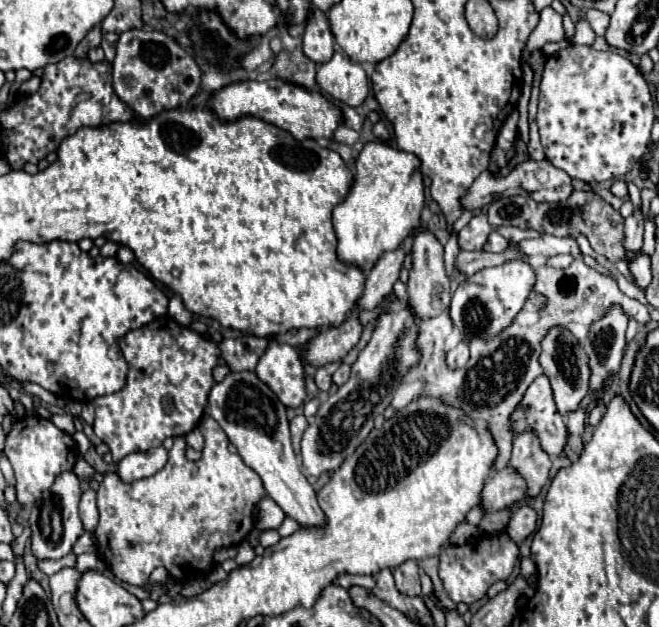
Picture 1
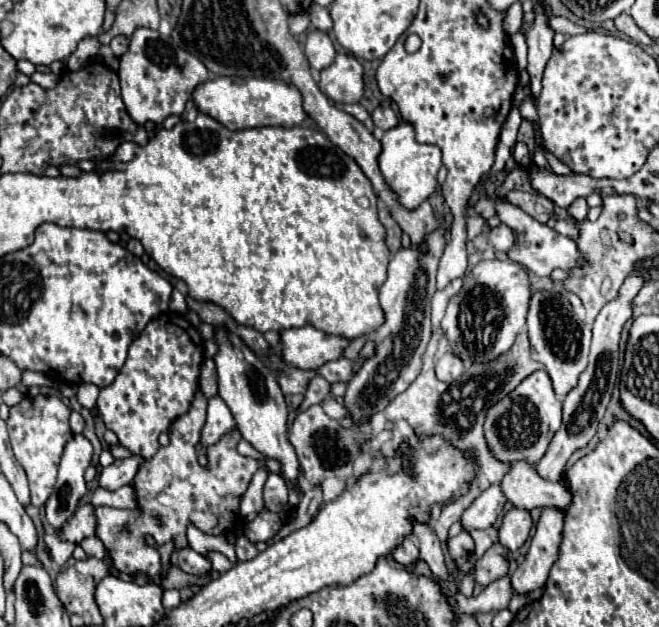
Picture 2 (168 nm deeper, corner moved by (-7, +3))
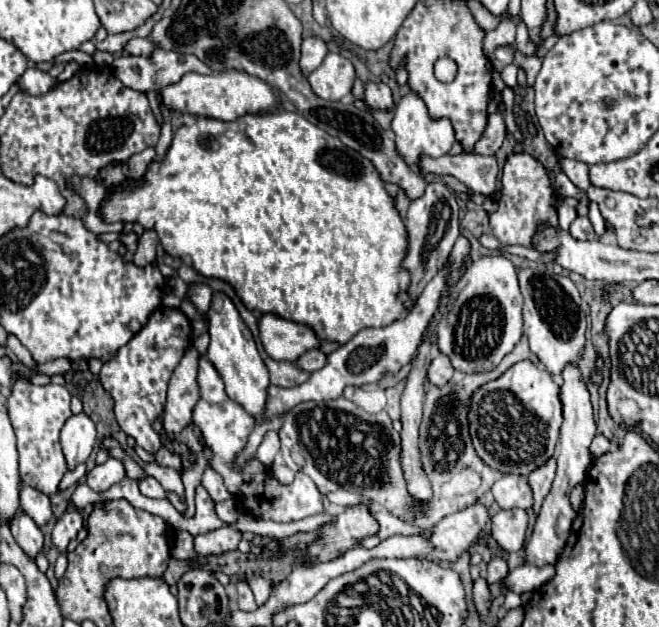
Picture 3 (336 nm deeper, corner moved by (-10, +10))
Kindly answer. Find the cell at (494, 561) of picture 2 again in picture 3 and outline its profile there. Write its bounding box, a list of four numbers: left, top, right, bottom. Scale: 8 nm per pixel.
[487,559,507,585]

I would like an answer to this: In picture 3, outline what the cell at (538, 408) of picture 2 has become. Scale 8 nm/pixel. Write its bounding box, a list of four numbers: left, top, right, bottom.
[467,361,563,475]

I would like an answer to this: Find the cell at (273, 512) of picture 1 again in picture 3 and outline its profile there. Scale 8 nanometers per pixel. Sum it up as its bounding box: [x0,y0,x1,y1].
[271,463,295,483]

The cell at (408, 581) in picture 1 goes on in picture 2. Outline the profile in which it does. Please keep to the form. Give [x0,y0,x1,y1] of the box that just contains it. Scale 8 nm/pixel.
[392,538,420,566]

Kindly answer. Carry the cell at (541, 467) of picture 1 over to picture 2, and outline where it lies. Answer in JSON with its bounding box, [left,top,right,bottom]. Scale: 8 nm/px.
[500,460,570,510]

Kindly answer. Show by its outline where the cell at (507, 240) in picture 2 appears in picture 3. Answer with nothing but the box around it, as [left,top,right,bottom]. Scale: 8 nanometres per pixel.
[489,153,557,247]

